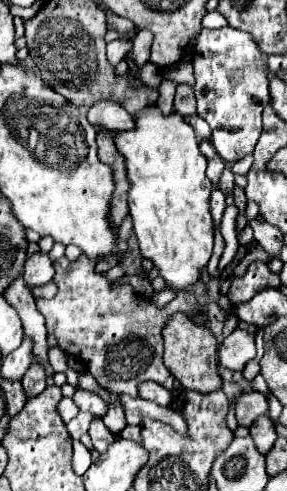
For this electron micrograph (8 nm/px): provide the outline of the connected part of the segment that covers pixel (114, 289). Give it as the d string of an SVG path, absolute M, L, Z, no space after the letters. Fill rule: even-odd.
M81 254L75 262L67 260L65 256L59 258L57 262L53 262L53 266L55 266L53 282L57 284L59 290L57 290L57 294L51 300L45 300L45 298L35 299L39 312L45 316L48 334L52 334L57 338L57 344L59 344L61 350L65 350L71 356L81 358L81 362L93 374L97 384L101 388L109 390L109 392L137 396L137 386L141 382L145 382L145 380L153 380L153 382L161 384L161 386L165 386L167 390L173 390L175 376L171 376L171 372L163 364L163 338L161 338L161 330L163 330L163 324L167 322L167 318L173 312L179 312L179 310L185 312L187 316L191 316L195 322L205 324L203 316L193 316L193 312L191 312L195 308L195 304L197 304L195 296L191 296L189 292L179 290L175 300L171 300L163 308L155 308L155 304L151 304L149 298L139 296L129 284L115 284L105 274L97 274L95 272L97 262L99 260L87 258L85 254Z

